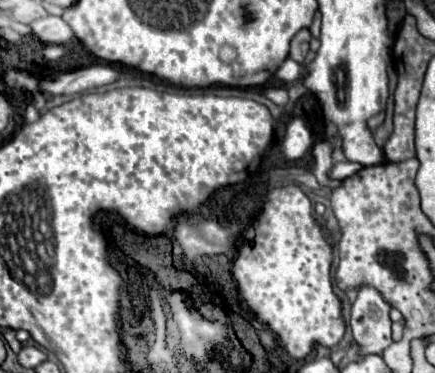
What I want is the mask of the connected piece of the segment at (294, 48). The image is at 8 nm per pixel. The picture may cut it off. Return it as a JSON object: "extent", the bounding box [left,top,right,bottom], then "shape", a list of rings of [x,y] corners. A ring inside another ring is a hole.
{"extent":[289,29,311,63],"shape":[[[309,29],[297,31],[297,35],[291,39],[291,53],[289,53],[289,57],[299,61],[299,63],[305,61],[305,55],[309,53],[309,39],[311,39]]]}

